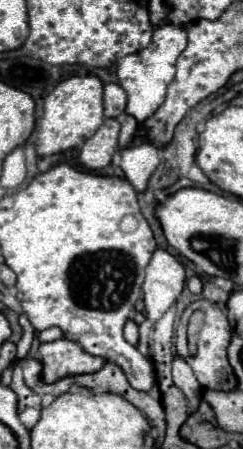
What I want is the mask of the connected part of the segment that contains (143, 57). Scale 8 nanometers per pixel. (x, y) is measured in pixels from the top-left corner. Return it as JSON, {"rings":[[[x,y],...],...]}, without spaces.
{"rings":[[[165,24],[153,32],[153,40],[143,52],[129,54],[119,62],[117,78],[119,78],[119,84],[123,86],[123,90],[127,92],[127,110],[125,112],[135,116],[139,120],[139,124],[145,118],[149,118],[165,100],[167,86],[171,84],[171,80],[175,76],[177,58],[181,56],[185,46],[187,46],[187,28],[179,26],[179,24]]]}

